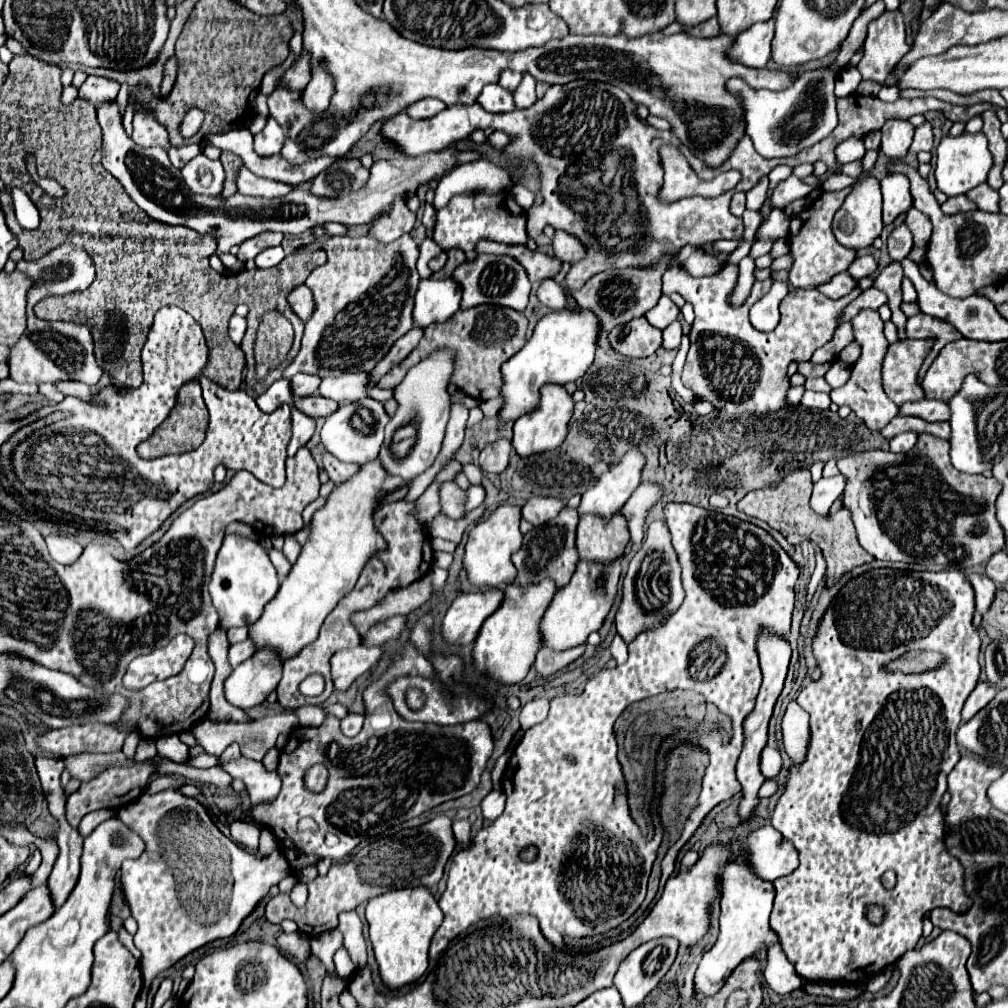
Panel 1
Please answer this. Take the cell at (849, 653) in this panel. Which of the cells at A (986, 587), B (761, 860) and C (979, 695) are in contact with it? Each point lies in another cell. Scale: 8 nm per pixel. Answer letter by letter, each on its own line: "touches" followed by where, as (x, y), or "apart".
A: touches (972, 590)
B: touches (792, 844)
C: touches (966, 699)

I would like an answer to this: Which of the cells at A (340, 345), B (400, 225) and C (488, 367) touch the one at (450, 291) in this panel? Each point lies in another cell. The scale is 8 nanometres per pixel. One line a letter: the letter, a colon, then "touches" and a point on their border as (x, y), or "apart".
A: touches (413, 303)
B: apart
C: touches (442, 321)

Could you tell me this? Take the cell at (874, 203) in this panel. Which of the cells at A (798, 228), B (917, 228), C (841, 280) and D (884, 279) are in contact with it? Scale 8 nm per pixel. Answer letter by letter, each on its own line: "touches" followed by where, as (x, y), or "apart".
A: touches (832, 229)
B: apart
C: apart
D: apart

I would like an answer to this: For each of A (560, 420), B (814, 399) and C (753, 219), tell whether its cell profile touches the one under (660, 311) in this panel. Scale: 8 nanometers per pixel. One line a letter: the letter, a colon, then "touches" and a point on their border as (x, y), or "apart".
A: apart
B: apart
C: apart

